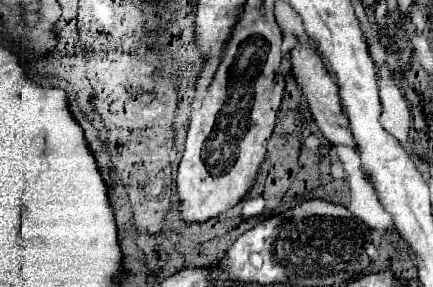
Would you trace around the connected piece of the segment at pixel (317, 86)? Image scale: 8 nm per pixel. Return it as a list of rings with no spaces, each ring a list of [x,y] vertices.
[[[298,42],[292,50],[292,74],[298,82],[298,86],[302,88],[304,96],[308,98],[308,104],[310,104],[310,110],[312,110],[312,116],[320,128],[320,132],[324,134],[326,140],[330,140],[332,144],[342,144],[342,146],[350,146],[350,148],[356,148],[356,142],[352,138],[352,132],[350,132],[350,126],[348,126],[348,118],[340,106],[340,94],[338,94],[338,86],[334,86],[332,78],[328,76],[326,68],[322,66],[320,58],[310,50],[306,48],[302,42]]]

